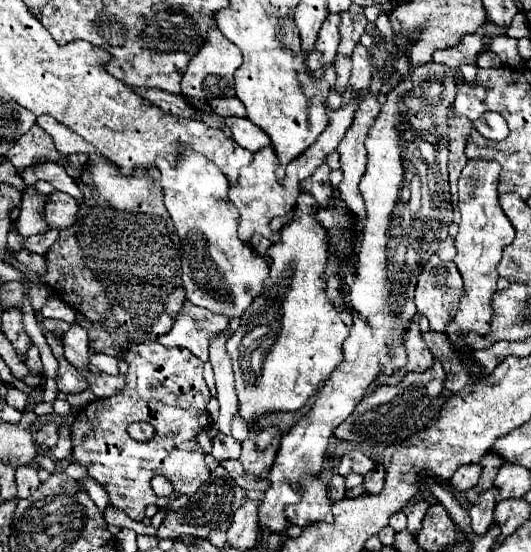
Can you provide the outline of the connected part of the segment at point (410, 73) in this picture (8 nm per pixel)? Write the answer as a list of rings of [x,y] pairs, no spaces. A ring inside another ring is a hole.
[[[402,52],[396,60],[394,60],[394,70],[402,76],[402,80],[386,94],[386,102],[382,104],[382,112],[380,116],[374,120],[374,124],[368,128],[368,134],[366,134],[366,140],[364,140],[364,146],[366,146],[366,156],[368,156],[368,164],[366,164],[366,172],[360,180],[360,192],[364,196],[364,204],[366,204],[366,220],[364,220],[364,228],[362,228],[362,242],[360,242],[360,248],[356,252],[358,256],[358,264],[356,264],[356,280],[352,282],[350,286],[350,306],[354,310],[354,324],[350,328],[350,336],[344,340],[344,360],[338,364],[336,372],[332,372],[332,376],[324,382],[324,386],[320,388],[320,394],[316,398],[316,402],[312,404],[310,412],[306,412],[292,428],[286,436],[282,436],[282,442],[280,442],[280,450],[276,454],[276,460],[272,464],[272,470],[270,470],[270,490],[266,490],[264,494],[264,500],[260,504],[260,528],[270,528],[270,532],[282,532],[286,526],[288,526],[288,520],[286,520],[286,514],[284,514],[284,508],[288,504],[298,504],[300,502],[300,490],[294,490],[292,488],[292,482],[298,482],[302,480],[304,476],[318,476],[320,470],[322,470],[322,462],[324,462],[324,454],[326,454],[326,448],[328,448],[328,442],[336,430],[338,424],[342,424],[356,408],[356,404],[368,394],[368,390],[372,388],[372,382],[378,378],[378,374],[388,366],[388,374],[404,368],[408,364],[408,356],[406,356],[406,348],[404,348],[404,332],[408,330],[408,324],[412,322],[412,318],[416,316],[416,306],[414,306],[414,288],[416,288],[416,282],[418,282],[418,274],[420,274],[420,268],[422,264],[428,262],[428,258],[436,252],[438,244],[440,244],[440,238],[446,238],[448,236],[448,226],[452,222],[452,202],[450,202],[450,184],[448,184],[448,108],[454,104],[454,98],[456,98],[456,80],[454,80],[454,72],[450,68],[442,68],[440,64],[424,64],[424,66],[412,66],[408,62],[408,56],[406,52]]]

